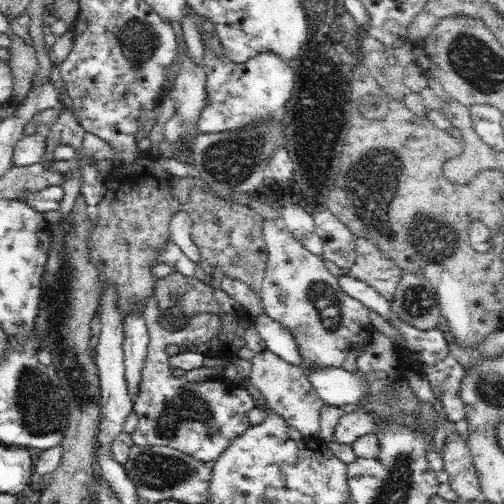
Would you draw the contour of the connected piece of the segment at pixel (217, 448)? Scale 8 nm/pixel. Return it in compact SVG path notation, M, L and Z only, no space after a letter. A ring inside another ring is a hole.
M154 293L145 302L143 317L145 318L150 340L147 347L148 355L144 361L144 368L141 372L139 384L139 395L133 399L133 411L138 417L136 430L131 434L136 446L168 446L180 452L189 454L202 461L216 462L217 458L230 446L230 443L240 436L250 426L248 421L248 410L254 408L254 397L250 391L244 389L236 380L213 377L204 381L188 381L185 376L174 377L169 365L167 347L178 345L184 348L201 349L206 342L213 340L222 330L222 321L214 313L198 313L194 315L189 323L179 331L167 331L158 322L159 310L158 301Z

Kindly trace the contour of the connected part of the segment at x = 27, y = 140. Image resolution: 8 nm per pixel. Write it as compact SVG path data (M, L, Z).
M38 119L38 126L32 135L24 135L14 147L13 164L16 166L28 166L40 163L47 147L47 138L50 127Z

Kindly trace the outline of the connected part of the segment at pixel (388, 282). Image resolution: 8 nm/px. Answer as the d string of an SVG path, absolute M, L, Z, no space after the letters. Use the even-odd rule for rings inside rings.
M356 238L356 260L349 277L374 287L388 301L393 301L404 270L388 256L380 253L374 242Z

